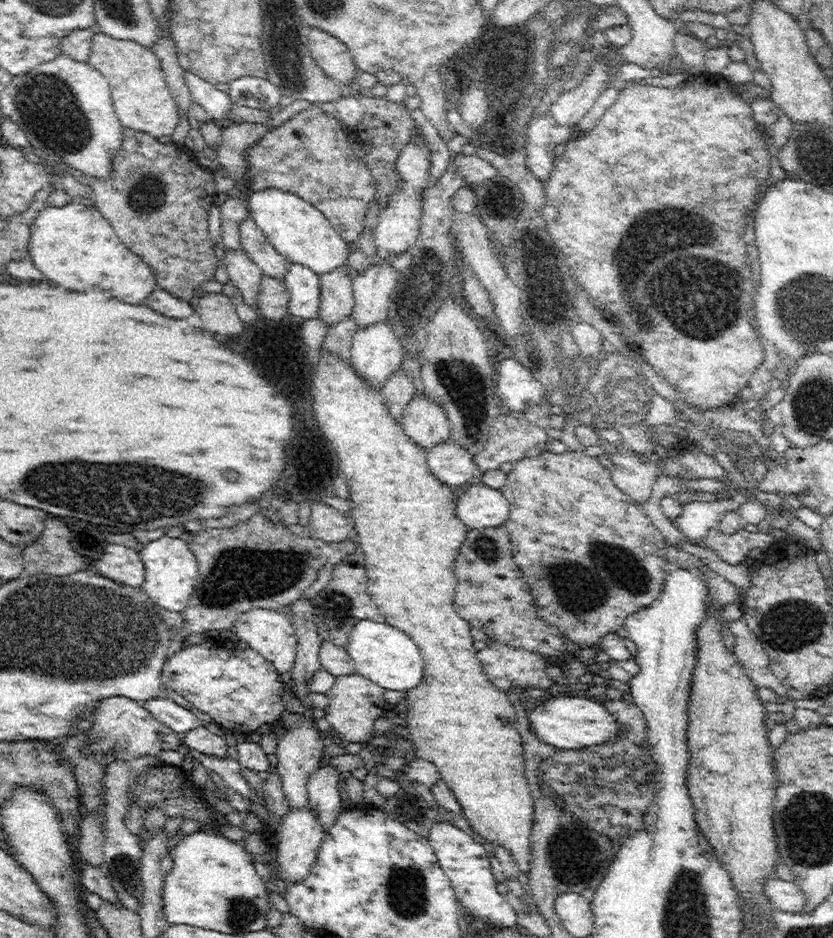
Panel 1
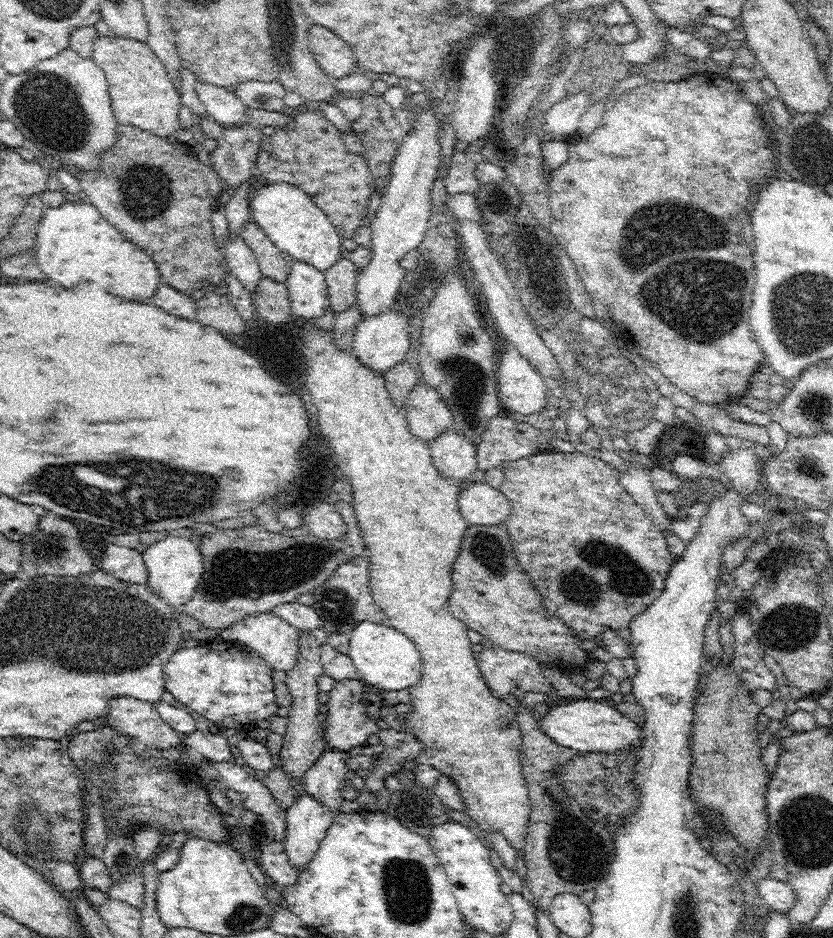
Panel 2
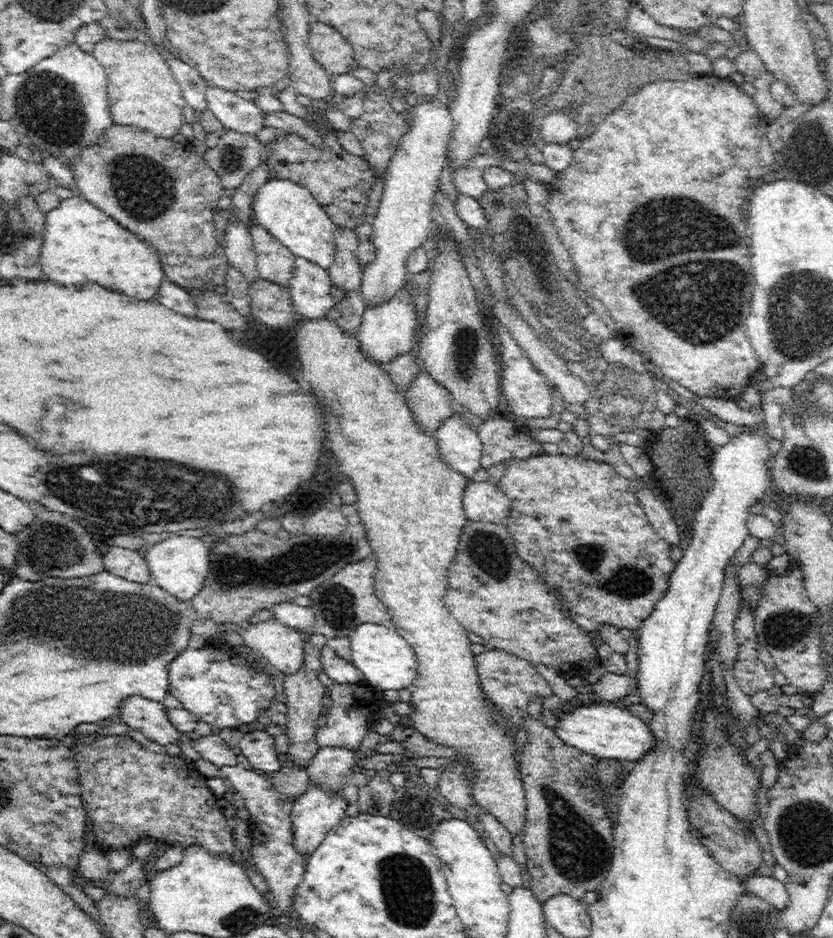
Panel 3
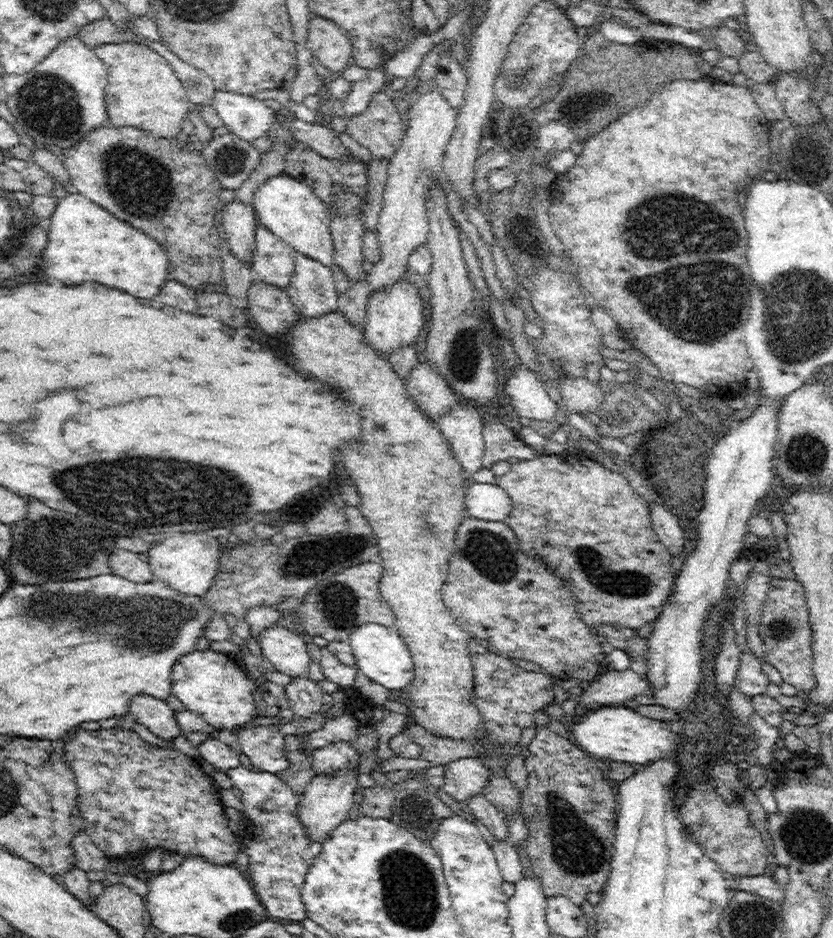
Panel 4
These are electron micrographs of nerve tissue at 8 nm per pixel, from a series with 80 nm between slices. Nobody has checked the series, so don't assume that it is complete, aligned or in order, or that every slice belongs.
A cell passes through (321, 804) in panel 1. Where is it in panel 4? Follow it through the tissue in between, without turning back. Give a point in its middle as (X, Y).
(340, 756)

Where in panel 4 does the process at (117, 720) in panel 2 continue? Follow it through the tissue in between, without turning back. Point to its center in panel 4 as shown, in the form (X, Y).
(159, 716)

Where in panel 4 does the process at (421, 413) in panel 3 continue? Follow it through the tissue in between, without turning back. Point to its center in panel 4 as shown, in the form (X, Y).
(430, 391)

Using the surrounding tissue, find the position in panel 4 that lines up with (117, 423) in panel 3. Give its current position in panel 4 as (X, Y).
(117, 423)

